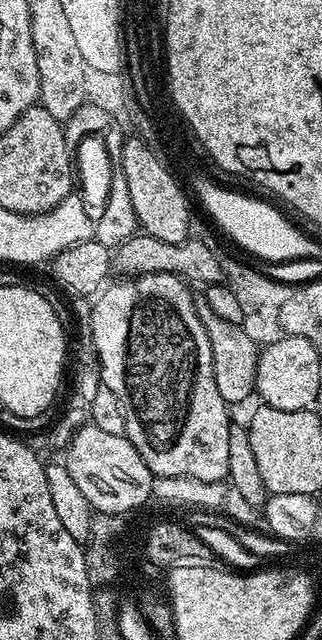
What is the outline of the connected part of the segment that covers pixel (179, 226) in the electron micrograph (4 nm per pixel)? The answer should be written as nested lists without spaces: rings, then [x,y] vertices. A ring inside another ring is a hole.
[[[126,139],[121,146],[119,172],[127,178],[131,204],[135,206],[137,222],[144,235],[154,236],[163,242],[182,244],[191,236],[191,225],[185,220],[185,203],[181,201],[181,192],[177,192],[177,184],[169,180],[169,172],[165,172],[165,168],[161,168],[161,163],[153,157],[153,153],[141,148],[141,144],[132,144]]]

